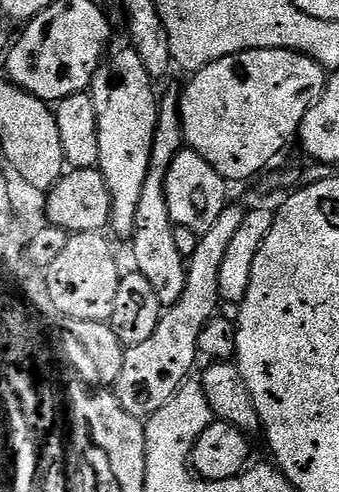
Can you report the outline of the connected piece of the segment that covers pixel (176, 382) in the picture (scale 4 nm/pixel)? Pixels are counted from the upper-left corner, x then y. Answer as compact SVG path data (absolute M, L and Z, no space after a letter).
M229 203L225 205L222 215L218 215L218 220L210 226L210 231L199 234L197 241L200 242L193 247L192 257L190 253L186 261L188 274L186 275L186 287L182 291L182 295L172 306L161 312L158 327L154 327L154 335L150 335L150 339L125 348L122 371L118 371L114 392L118 403L122 403L122 407L126 407L126 411L130 411L130 415L141 419L153 417L155 413L162 411L162 407L166 407L166 403L170 403L172 396L191 378L188 376L191 375L192 368L196 365L196 357L198 358L200 353L199 336L204 325L212 317L217 316L219 309L216 308L221 308L222 305L220 292L218 291L218 267L222 267L222 258L226 256L226 247L230 247L230 239L234 239L238 227L242 227L245 212L245 206Z

